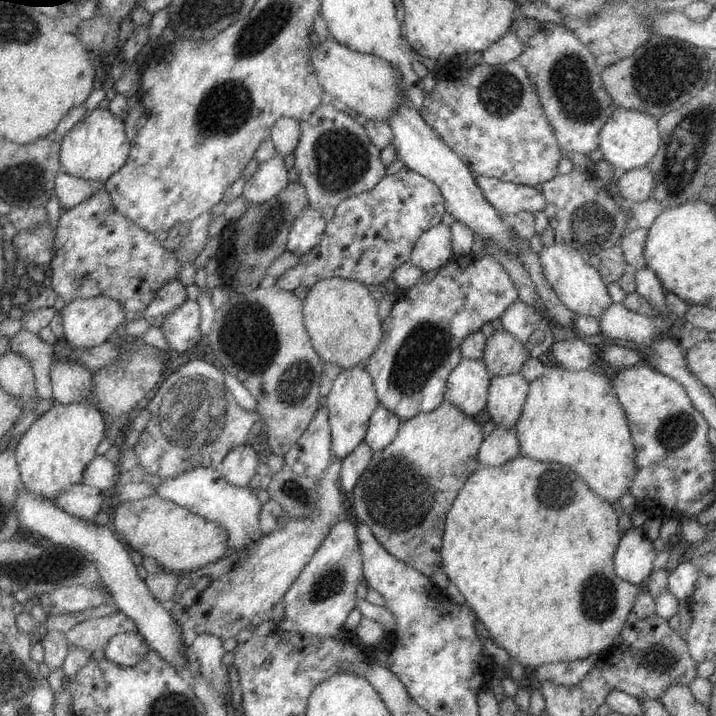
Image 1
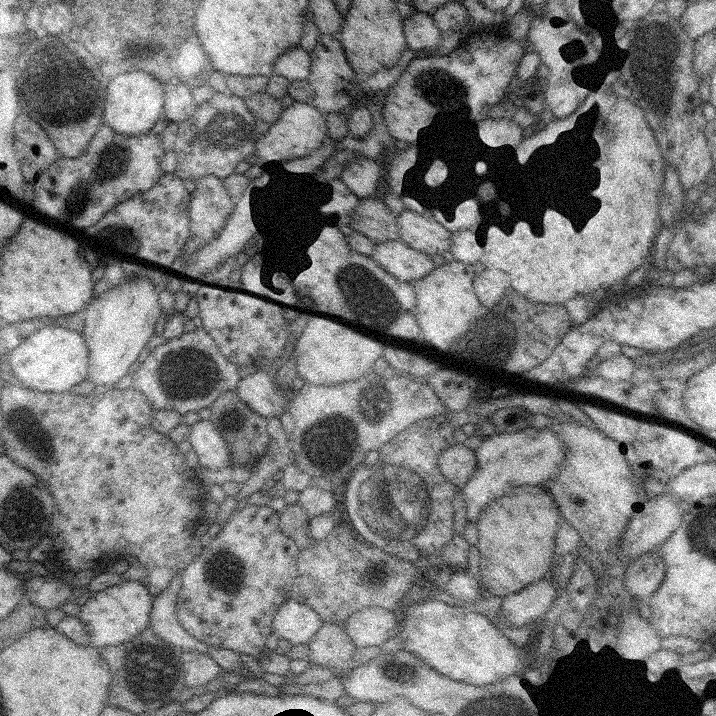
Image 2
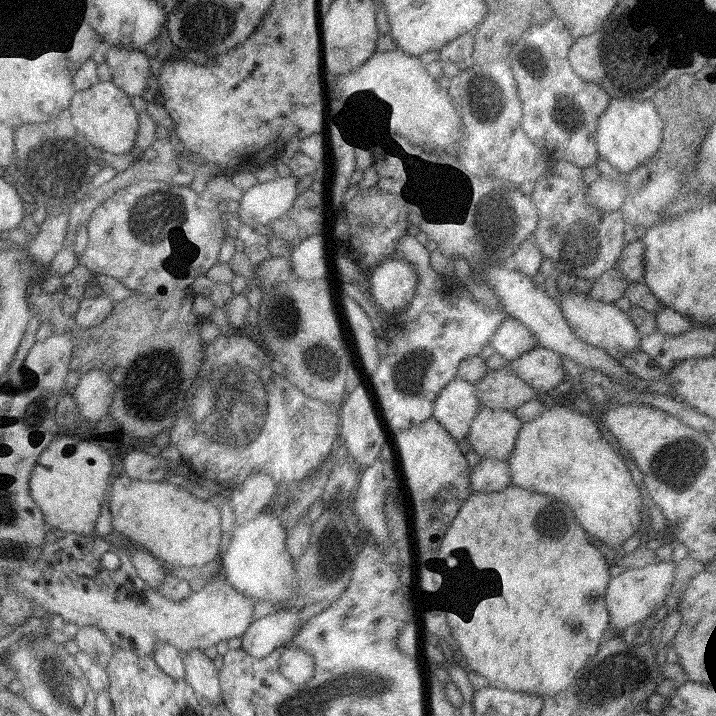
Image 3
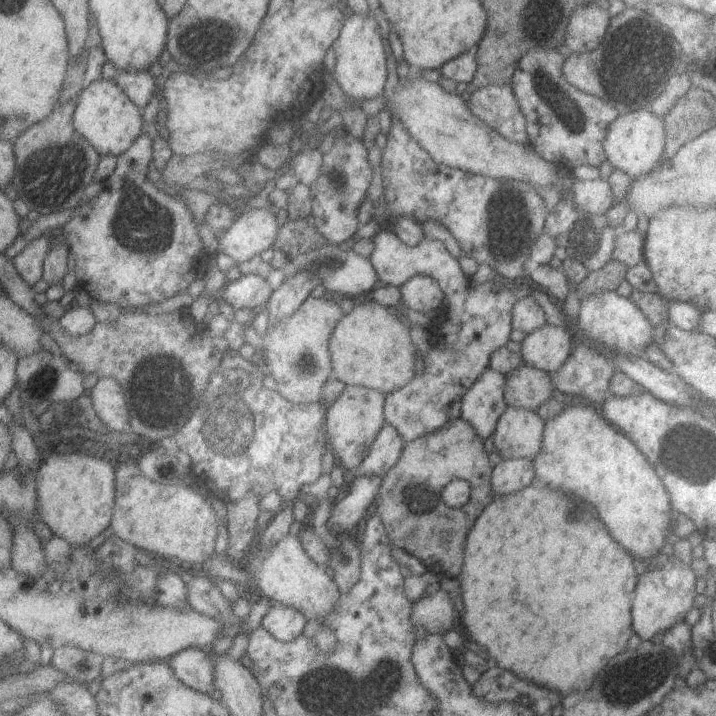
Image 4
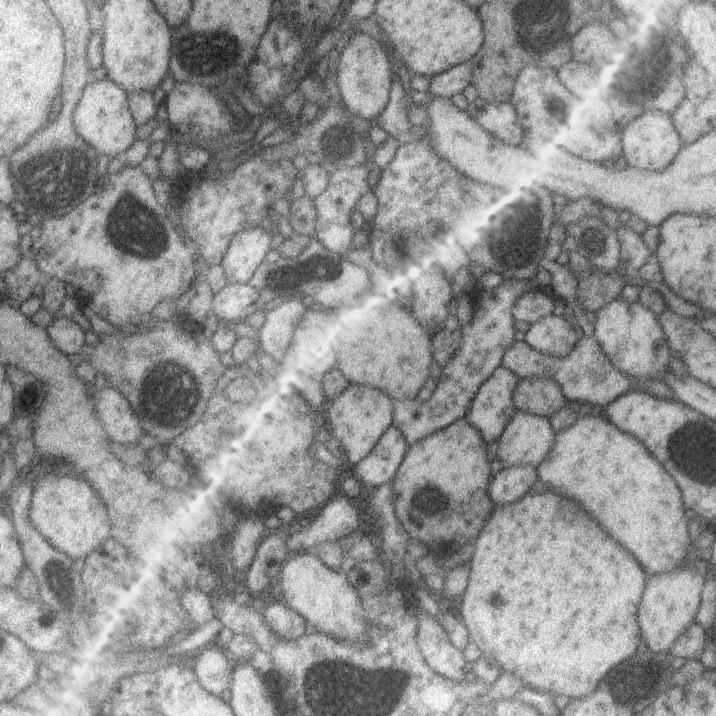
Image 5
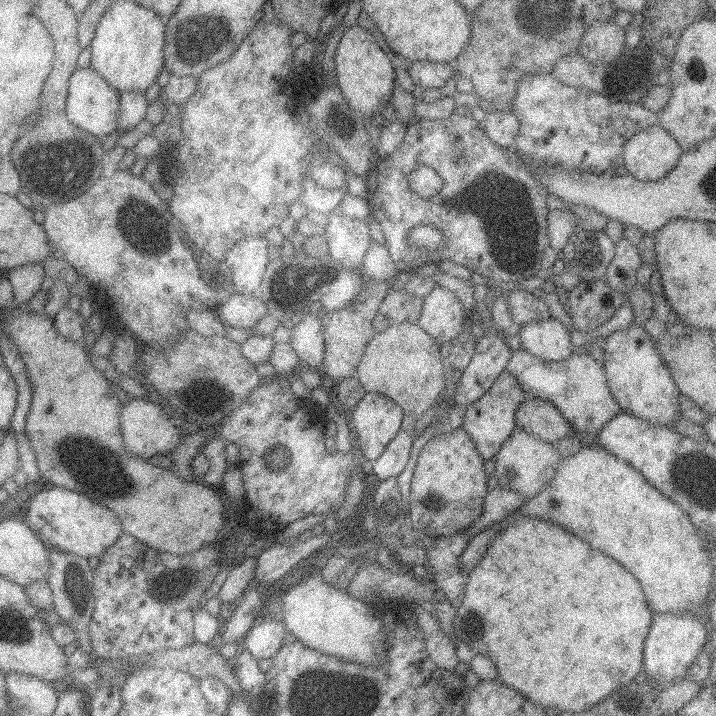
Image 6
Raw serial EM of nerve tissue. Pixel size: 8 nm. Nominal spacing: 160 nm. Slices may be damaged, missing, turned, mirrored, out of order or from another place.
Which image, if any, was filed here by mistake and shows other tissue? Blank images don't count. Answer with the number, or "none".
none

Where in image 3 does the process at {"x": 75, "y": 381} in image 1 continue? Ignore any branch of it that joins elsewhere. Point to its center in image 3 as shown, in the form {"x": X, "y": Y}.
{"x": 93, "y": 392}

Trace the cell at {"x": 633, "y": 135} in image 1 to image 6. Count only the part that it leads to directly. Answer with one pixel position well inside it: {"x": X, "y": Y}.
{"x": 650, "y": 154}

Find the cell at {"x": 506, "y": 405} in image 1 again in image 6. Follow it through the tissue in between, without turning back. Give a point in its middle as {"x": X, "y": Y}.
{"x": 526, "y": 462}

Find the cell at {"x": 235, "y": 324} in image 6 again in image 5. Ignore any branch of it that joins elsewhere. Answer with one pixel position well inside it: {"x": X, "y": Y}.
{"x": 234, "y": 303}

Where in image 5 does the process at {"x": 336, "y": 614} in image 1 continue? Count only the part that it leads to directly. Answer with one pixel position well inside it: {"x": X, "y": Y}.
{"x": 287, "y": 624}

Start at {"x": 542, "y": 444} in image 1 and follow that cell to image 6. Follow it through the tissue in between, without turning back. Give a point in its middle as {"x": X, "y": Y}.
{"x": 604, "y": 502}

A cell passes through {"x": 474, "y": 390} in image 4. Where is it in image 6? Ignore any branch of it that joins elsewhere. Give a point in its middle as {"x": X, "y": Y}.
{"x": 487, "y": 423}

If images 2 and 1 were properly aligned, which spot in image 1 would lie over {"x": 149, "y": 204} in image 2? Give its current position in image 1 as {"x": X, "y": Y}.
{"x": 530, "y": 147}

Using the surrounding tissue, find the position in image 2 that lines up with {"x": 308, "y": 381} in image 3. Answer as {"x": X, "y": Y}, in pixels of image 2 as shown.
{"x": 386, "y": 412}

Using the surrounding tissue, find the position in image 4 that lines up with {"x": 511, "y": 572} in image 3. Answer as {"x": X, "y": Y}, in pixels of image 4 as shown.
{"x": 529, "y": 558}

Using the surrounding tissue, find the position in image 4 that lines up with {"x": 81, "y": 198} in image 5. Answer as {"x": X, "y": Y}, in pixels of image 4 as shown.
{"x": 86, "y": 192}

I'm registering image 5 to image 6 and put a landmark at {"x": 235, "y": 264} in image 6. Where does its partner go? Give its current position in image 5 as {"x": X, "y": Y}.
{"x": 228, "y": 266}

